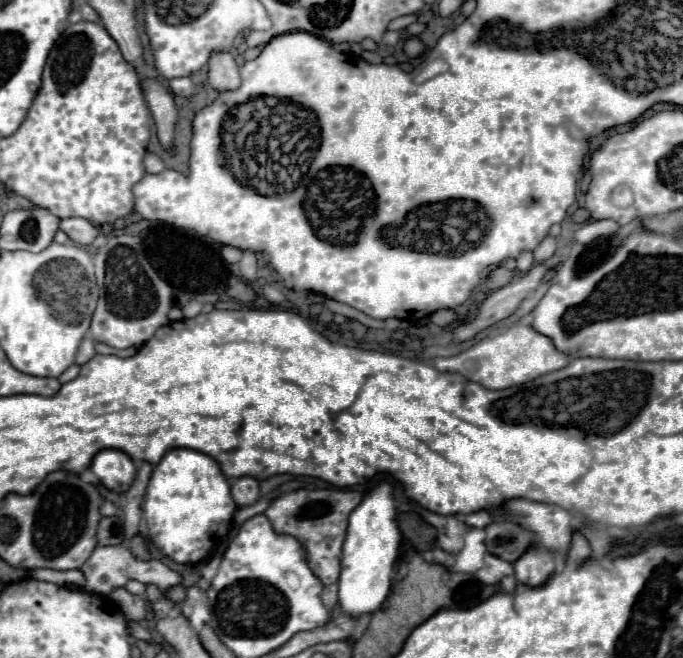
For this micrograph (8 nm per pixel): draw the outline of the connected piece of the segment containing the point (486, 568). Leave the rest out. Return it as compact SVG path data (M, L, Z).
M485 555L485 563L483 567L477 571L477 579L485 585L497 585L503 577L513 575L513 565L509 565L507 561L501 561L499 557L493 555Z

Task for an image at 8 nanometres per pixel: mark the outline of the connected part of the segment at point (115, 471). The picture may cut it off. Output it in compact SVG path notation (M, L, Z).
M103 449L95 455L91 471L101 479L101 483L115 493L125 493L135 479L135 463L129 455L117 449Z

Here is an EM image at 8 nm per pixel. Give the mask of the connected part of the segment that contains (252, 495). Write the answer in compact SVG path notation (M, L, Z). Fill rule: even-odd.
M239 477L231 481L231 495L235 503L241 505L251 505L259 497L259 481L253 477Z

